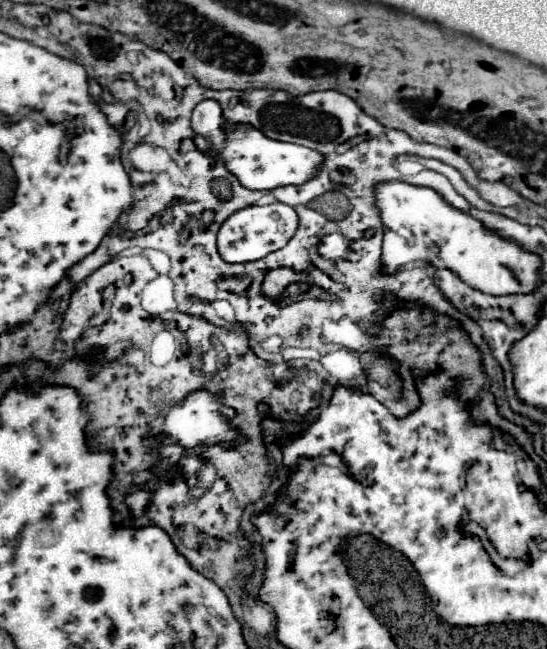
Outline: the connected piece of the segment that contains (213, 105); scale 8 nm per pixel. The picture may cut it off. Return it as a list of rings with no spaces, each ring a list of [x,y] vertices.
[[[202,100],[192,112],[192,128],[194,132],[210,138],[212,148],[220,152],[228,170],[238,176],[242,186],[250,190],[272,190],[290,184],[301,185],[311,179],[323,163],[323,155],[316,150],[270,140],[260,134],[260,130],[254,130],[250,126],[238,126],[234,132],[224,132],[224,118],[220,112],[222,110],[218,102]]]

